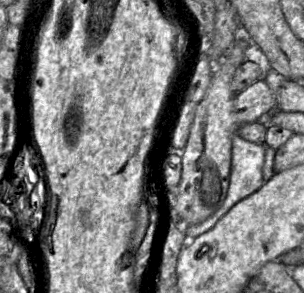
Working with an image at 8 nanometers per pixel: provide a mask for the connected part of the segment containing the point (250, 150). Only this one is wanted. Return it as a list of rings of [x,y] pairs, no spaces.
[[[237,132],[232,138],[232,163],[228,192],[222,206],[199,224],[190,225],[186,235],[189,239],[209,231],[230,209],[250,196],[264,184],[263,165],[266,145],[241,138]]]

